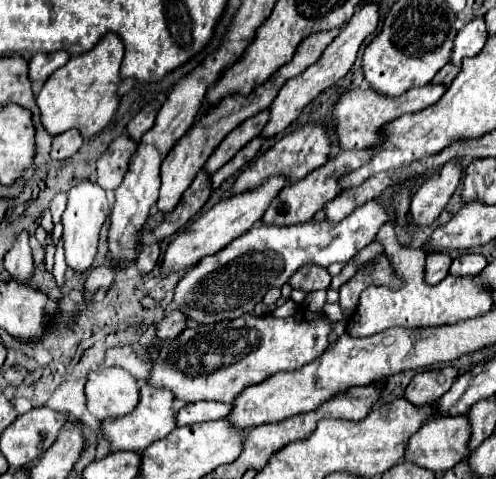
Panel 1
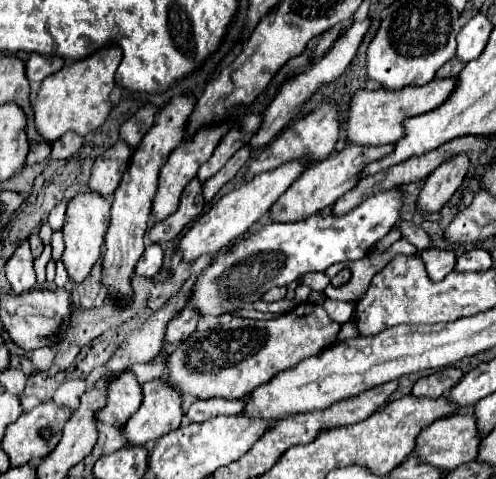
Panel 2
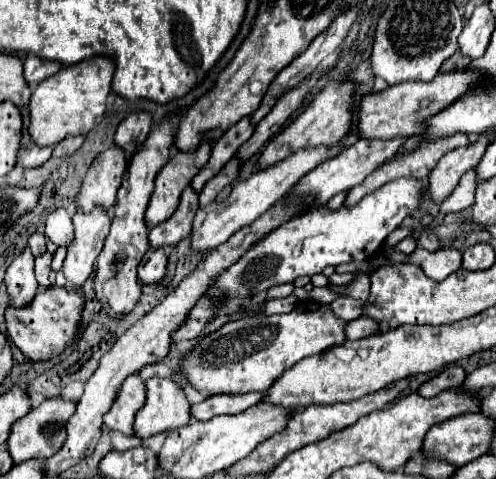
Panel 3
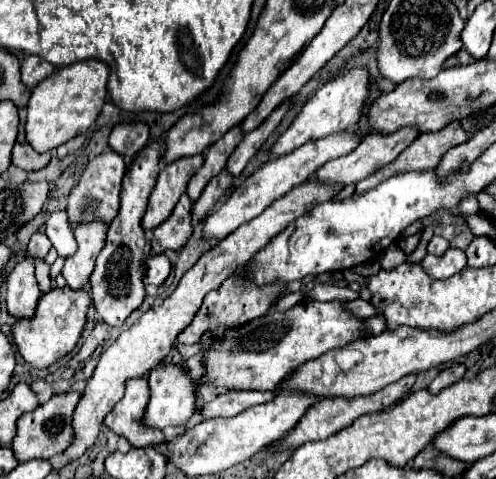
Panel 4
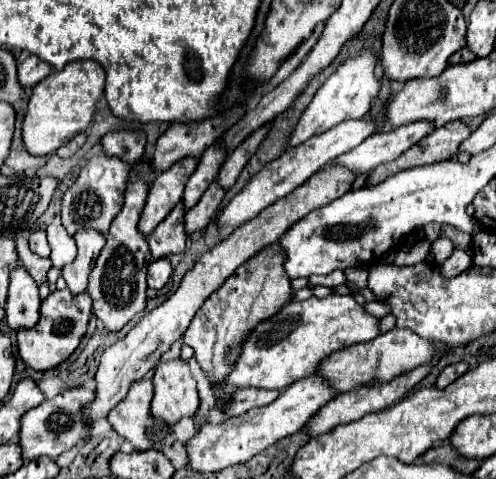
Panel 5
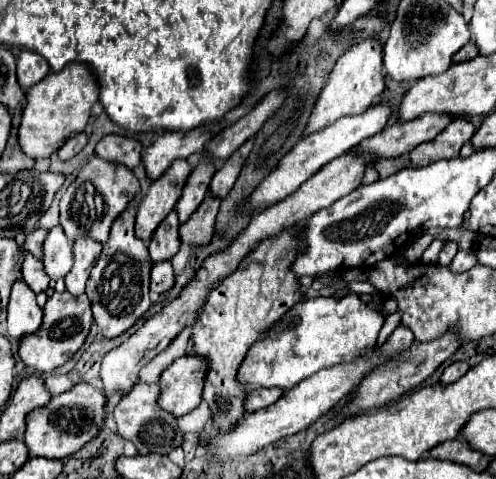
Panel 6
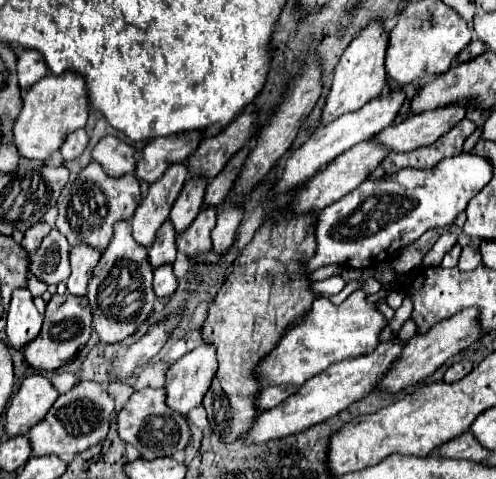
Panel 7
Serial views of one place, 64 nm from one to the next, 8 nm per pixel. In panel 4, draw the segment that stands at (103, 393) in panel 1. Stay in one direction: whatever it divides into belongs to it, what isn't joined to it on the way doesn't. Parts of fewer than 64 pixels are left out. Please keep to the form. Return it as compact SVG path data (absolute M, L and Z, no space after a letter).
M146 376L132 378L126 384L124 398L108 412L104 422L118 436L126 438L134 448L162 444L166 438L160 428L144 428L144 424L140 424L146 406L148 406L148 378Z

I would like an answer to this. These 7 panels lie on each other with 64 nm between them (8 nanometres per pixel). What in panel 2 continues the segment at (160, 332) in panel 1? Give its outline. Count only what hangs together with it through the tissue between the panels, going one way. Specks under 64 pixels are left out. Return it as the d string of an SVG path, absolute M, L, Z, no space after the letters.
M186 306L176 318L170 320L168 330L166 330L166 342L170 344L178 344L182 340L186 340L192 332L196 332L196 324L202 316L196 312L196 308Z

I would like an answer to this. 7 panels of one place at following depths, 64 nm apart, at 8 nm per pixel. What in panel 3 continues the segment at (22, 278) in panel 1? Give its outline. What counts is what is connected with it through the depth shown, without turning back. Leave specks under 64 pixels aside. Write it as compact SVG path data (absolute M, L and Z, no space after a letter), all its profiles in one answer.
M28 248L10 264L4 282L10 296L10 304L16 308L28 306L30 300L36 296L38 282L34 278L34 256Z

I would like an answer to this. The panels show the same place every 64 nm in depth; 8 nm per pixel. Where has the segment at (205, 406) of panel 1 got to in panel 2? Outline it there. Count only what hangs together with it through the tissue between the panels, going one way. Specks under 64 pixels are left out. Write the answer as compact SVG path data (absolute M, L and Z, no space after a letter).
M248 396L238 400L222 400L222 398L208 398L208 400L196 400L188 410L186 418L192 422L204 422L220 414L240 414L246 406Z

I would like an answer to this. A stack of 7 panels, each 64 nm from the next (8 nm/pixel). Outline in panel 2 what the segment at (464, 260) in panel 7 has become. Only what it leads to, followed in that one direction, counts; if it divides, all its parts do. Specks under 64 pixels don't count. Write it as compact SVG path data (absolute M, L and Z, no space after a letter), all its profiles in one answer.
M420 250L418 256L422 258L428 278L432 282L444 280L456 266L456 254L450 250Z

